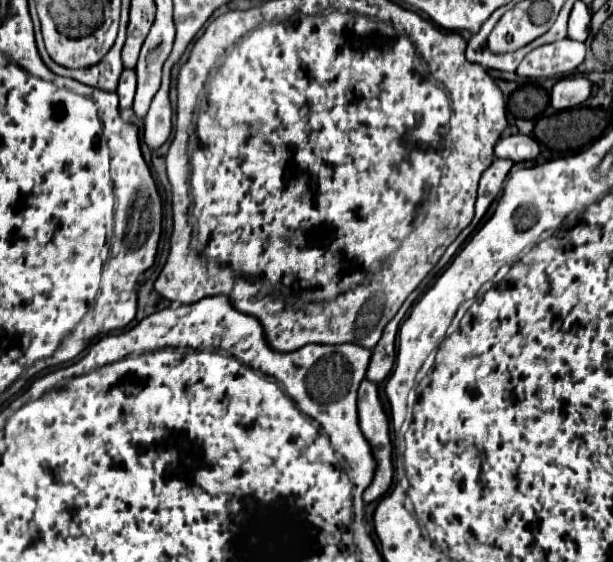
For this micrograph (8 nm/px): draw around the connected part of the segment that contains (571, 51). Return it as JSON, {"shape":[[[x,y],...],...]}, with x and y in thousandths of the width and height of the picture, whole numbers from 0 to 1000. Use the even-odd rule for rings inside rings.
{"shape":[[[918,68],[866,89],[843,117],[847,135],[899,139],[931,132],[954,103],[954,78]]]}

